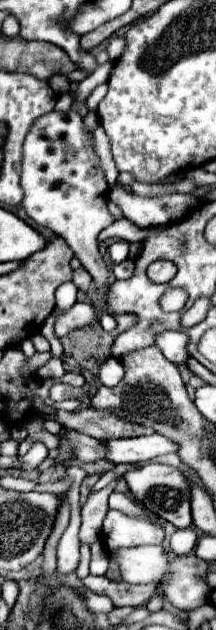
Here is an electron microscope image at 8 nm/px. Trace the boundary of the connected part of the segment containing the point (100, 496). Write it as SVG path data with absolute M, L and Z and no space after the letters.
M118 476L114 478L112 484L108 484L106 488L92 492L82 508L82 528L80 528L80 542L82 544L92 544L100 538L100 530L102 530L102 520L108 512L108 496L110 492L114 492Z

